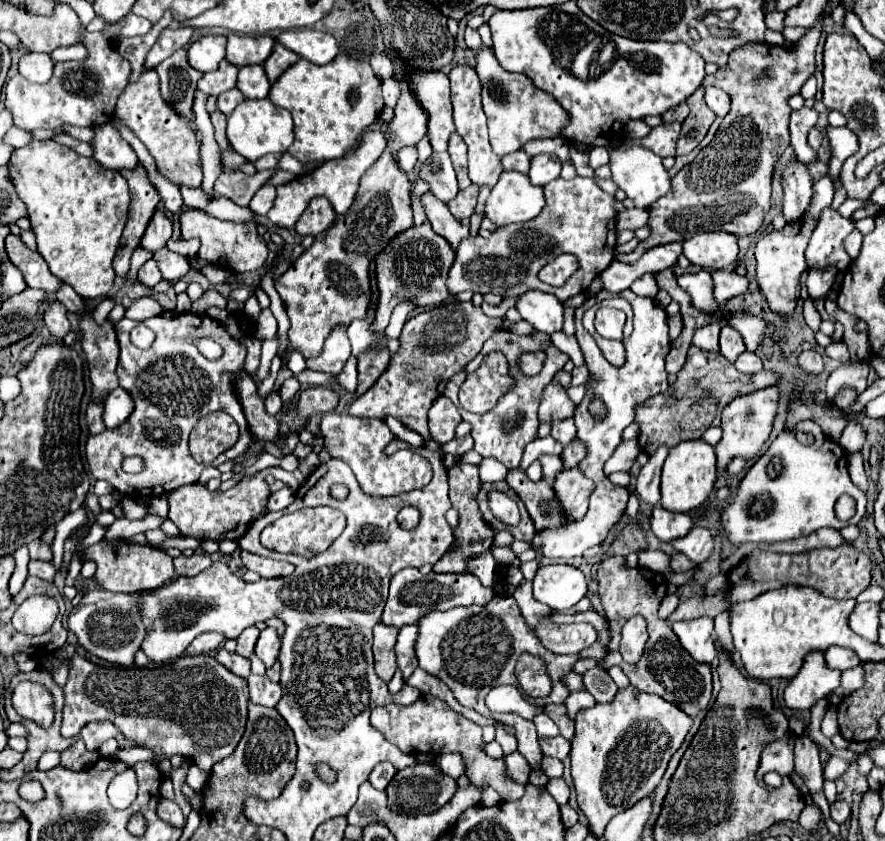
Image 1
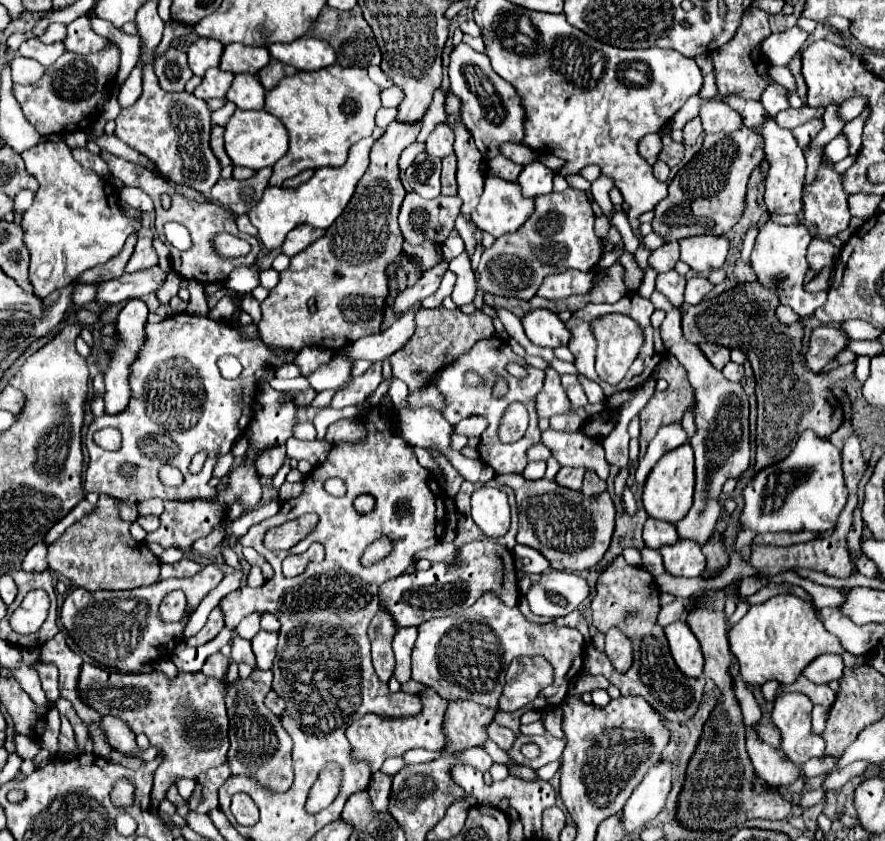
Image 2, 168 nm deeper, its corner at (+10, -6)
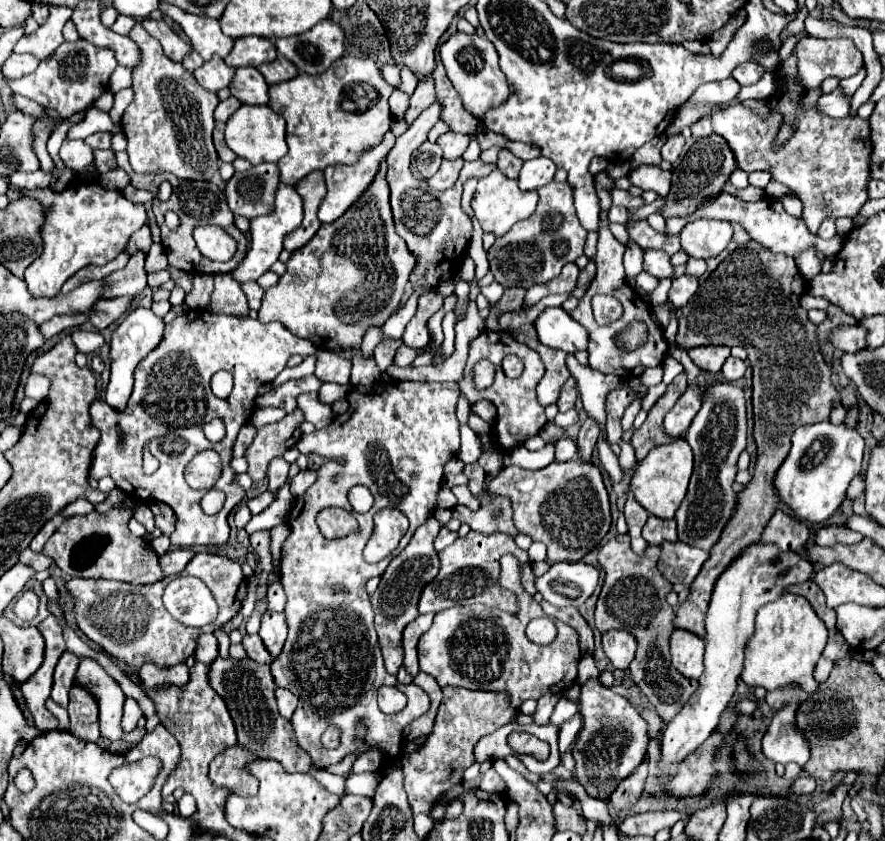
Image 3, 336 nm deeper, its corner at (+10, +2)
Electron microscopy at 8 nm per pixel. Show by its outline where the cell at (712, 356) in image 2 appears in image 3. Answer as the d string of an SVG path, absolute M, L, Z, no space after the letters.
M701 345L695 349L689 349L689 355L695 361L695 365L699 365L701 369L711 369L711 371L721 371L729 353L731 349L725 345Z

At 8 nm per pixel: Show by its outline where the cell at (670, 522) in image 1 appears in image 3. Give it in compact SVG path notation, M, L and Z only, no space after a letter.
M649 515L643 527L643 539L649 545L661 545L663 541L675 541L677 539L675 519L659 519L655 515Z

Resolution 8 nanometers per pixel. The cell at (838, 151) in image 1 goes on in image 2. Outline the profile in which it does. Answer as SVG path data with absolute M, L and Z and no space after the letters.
M863 109L861 115L857 115L853 121L849 121L845 125L845 129L843 129L843 133L847 135L849 145L851 145L851 149L849 149L851 155L855 155L859 151L859 147L861 147L861 133L863 133L863 125L867 121L867 113L869 113L869 109Z

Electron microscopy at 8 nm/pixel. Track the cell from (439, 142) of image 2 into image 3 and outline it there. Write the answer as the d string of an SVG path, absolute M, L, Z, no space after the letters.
M443 133L437 139L437 145L443 149L443 157L445 159L457 159L467 149L469 137L467 135L461 135L461 133Z

